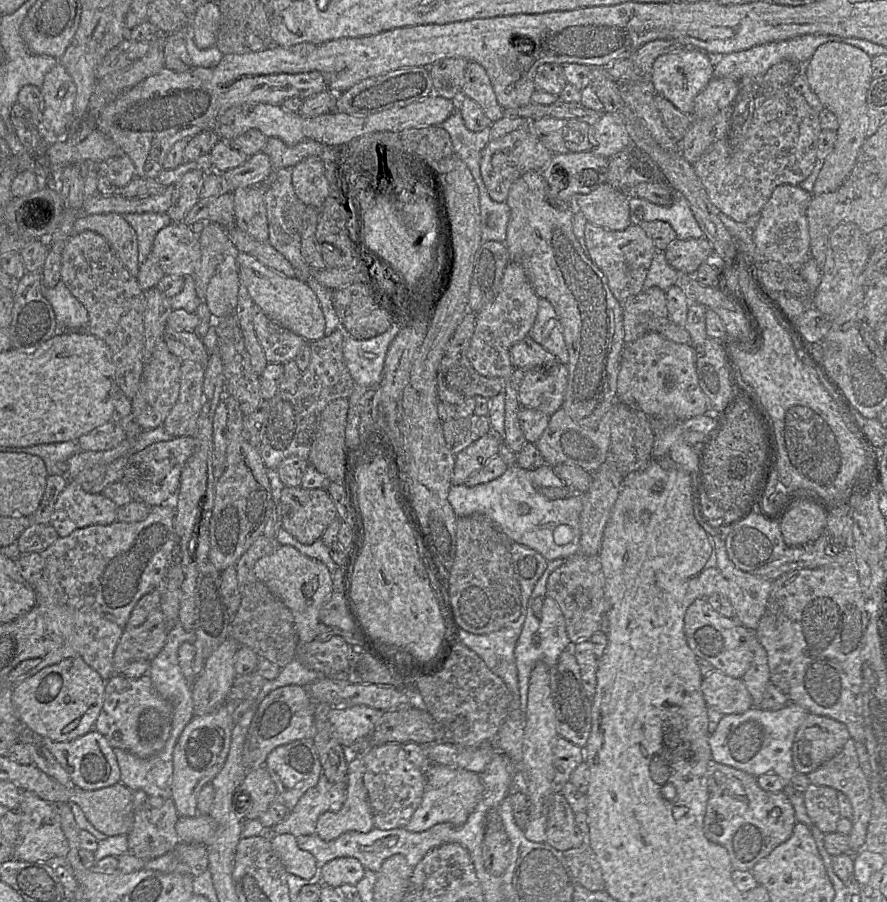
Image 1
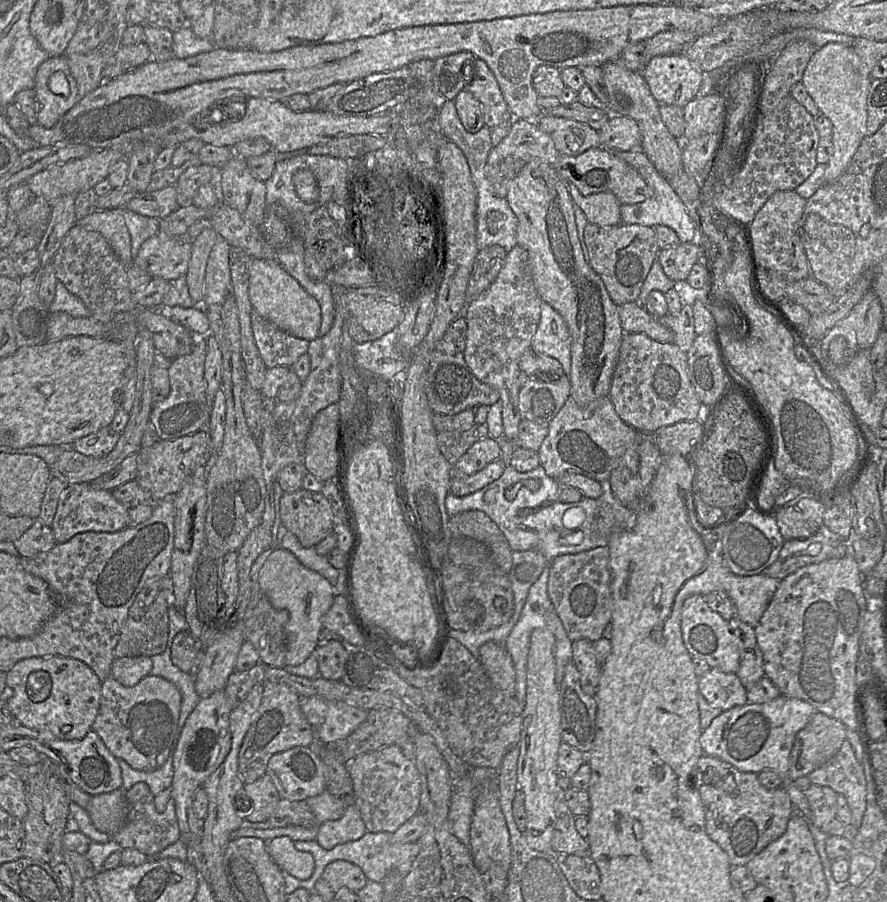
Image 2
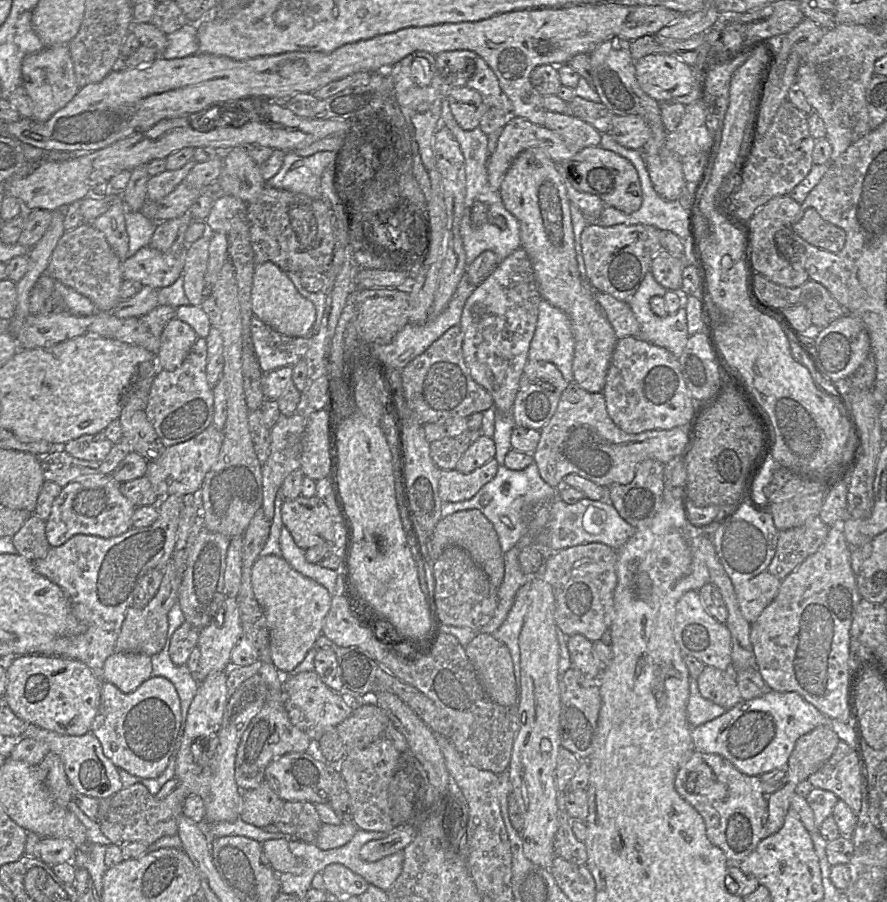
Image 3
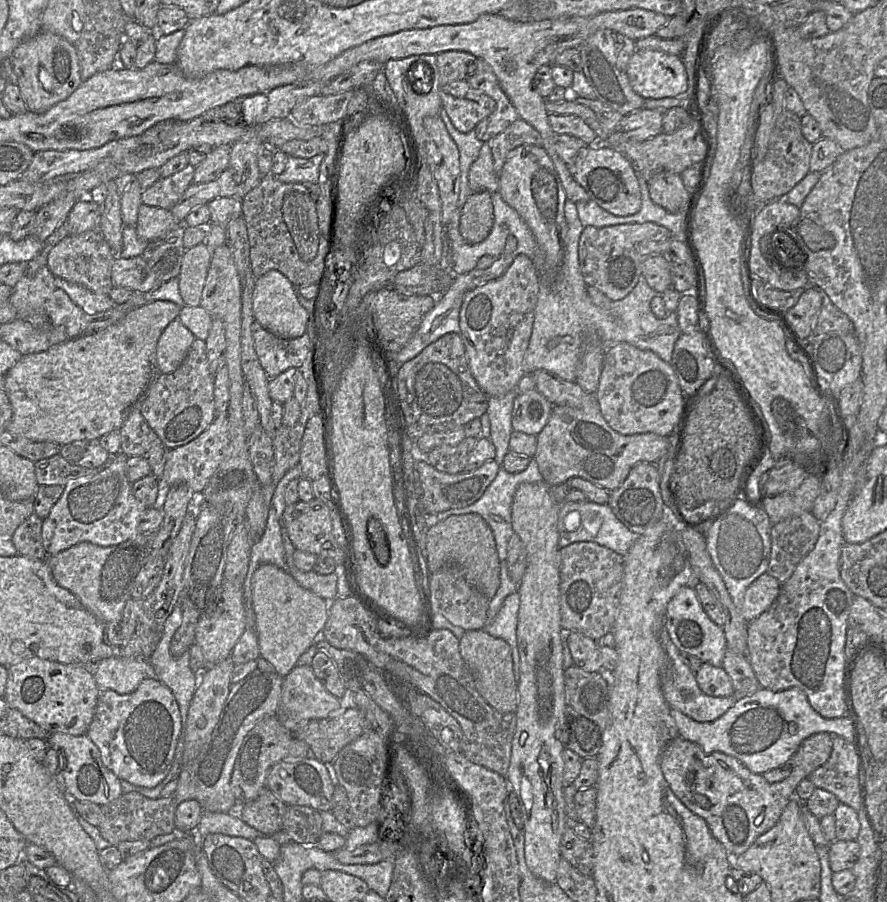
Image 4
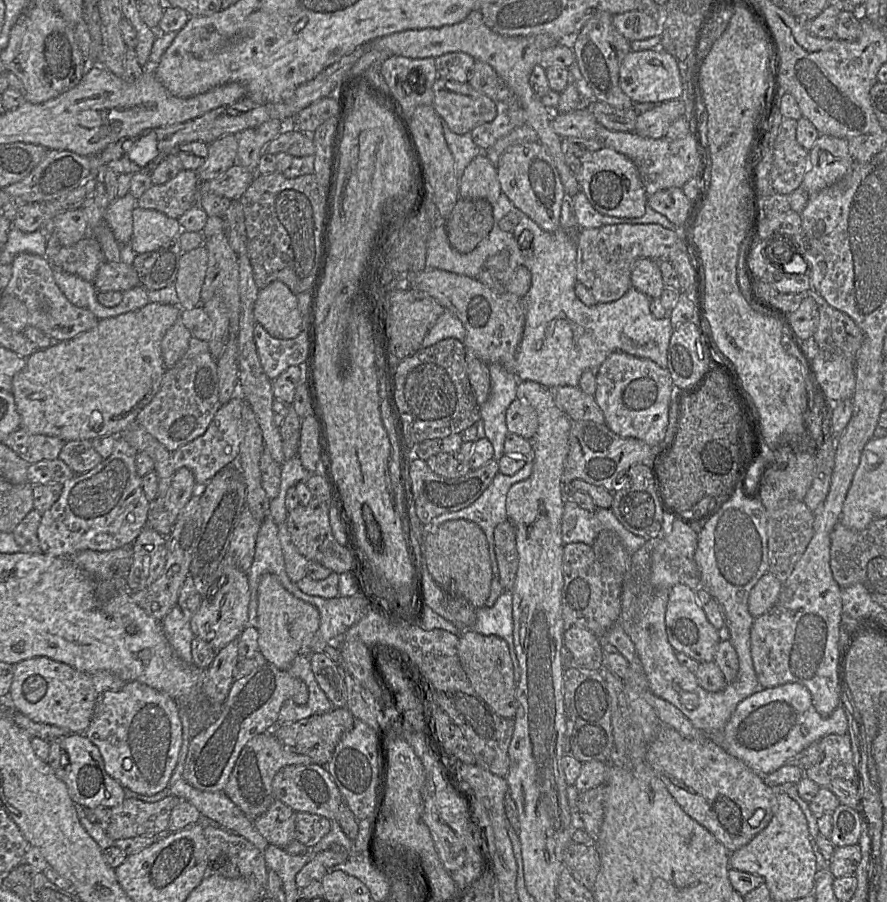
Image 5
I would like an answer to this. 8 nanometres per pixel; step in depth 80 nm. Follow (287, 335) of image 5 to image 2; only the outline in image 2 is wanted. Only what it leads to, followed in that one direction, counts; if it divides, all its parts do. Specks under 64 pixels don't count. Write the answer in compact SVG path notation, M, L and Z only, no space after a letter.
M250 259L249 300L253 310L280 330L307 341L318 337L321 324L318 302L276 261Z

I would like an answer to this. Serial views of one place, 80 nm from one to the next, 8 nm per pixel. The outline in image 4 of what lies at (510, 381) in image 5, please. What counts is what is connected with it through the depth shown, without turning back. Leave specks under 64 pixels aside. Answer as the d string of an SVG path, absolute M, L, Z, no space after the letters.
M517 389L502 397L489 397L486 414L490 420L490 441L496 449L495 461L501 467L505 455L510 452L509 440L512 428L511 417Z

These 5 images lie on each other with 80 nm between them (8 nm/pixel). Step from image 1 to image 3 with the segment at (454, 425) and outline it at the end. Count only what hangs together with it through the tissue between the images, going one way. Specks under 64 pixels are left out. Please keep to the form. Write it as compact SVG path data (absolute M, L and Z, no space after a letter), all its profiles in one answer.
M467 430L456 437L430 443L430 457L440 470L453 470L467 449L482 436L481 430Z

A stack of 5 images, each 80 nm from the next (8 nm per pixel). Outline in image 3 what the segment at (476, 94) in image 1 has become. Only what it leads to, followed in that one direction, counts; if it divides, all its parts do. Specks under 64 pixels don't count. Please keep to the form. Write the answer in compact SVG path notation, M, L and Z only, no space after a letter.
M476 58L475 73L466 85L478 91L482 97L484 114L479 128L487 136L504 128L516 117L509 98L502 91L495 73L483 58Z

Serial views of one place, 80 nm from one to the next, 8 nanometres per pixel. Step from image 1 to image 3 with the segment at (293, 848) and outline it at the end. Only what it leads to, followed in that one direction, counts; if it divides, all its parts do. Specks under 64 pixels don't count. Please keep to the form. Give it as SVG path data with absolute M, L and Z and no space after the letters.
M270 839L263 842L262 851L276 872L302 875L306 870L304 861L292 854L286 839Z

